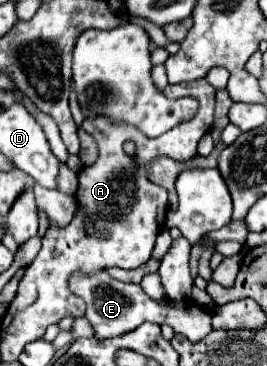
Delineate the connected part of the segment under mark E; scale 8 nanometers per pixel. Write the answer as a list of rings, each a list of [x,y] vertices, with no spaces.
[[[71,276],[69,278],[69,290],[83,298],[87,304],[85,318],[93,326],[93,338],[105,340],[113,336],[121,336],[127,332],[133,332],[143,322],[155,322],[155,324],[167,324],[175,330],[175,334],[183,334],[191,342],[199,342],[203,336],[211,332],[211,312],[197,306],[193,300],[189,302],[175,302],[175,300],[151,300],[139,284],[125,284],[117,282],[111,276]]]

